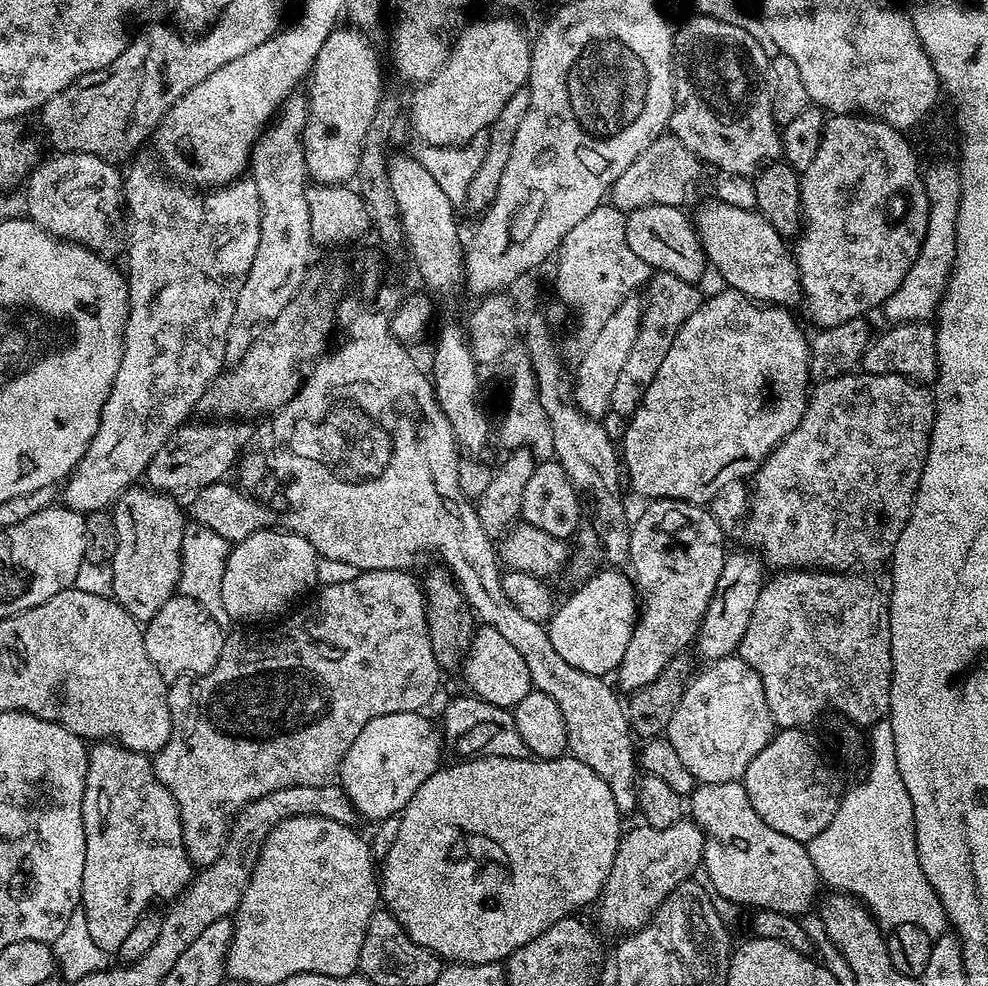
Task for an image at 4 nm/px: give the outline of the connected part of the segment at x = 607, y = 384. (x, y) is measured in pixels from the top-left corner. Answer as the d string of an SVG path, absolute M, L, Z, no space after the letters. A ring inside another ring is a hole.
M639 295L627 296L610 314L602 326L601 332L590 342L588 347L579 353L580 365L574 368L574 379L572 380L572 398L576 401L578 410L582 410L587 416L593 418L604 418L609 415L612 406L612 395L614 394L614 382L618 382L618 370L622 370L622 365L626 363L626 358L630 358L630 350L634 346L634 338L638 336L640 329L640 319L644 317L642 300Z

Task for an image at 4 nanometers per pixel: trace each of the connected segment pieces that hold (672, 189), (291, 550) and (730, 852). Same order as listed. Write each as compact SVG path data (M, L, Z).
M671 134L659 136L653 144L646 146L622 174L612 183L610 189L611 207L625 214L633 212L636 208L650 206L651 204L665 204L675 208L684 208L687 200L696 196L696 187L700 184L700 168L702 162L678 138Z
M264 529L252 532L246 539L237 541L227 558L224 578L222 578L222 603L231 621L250 622L280 613L296 598L304 595L313 585L317 585L319 559L310 542L296 533L286 530Z
M740 780L700 784L695 787L690 795L690 816L704 831L702 868L703 871L708 871L709 881L707 880L707 883L719 899L728 900L737 906L749 904L749 909L752 910L769 908L794 917L799 917L801 913L809 911L813 907L814 901L817 899L818 877L814 870L814 862L810 862L807 847L803 843L795 841L794 838L771 829L754 810Z

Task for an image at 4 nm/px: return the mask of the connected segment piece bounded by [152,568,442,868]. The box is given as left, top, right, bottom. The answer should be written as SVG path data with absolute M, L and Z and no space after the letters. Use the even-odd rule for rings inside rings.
M403 568L359 571L357 577L350 581L338 582L337 585L323 585L319 589L321 592L301 612L296 612L289 620L282 621L280 628L264 628L261 632L229 631L224 637L222 654L215 668L201 676L179 676L177 680L171 681L168 705L172 715L172 733L166 746L162 746L162 750L155 753L152 769L158 782L162 782L162 786L166 786L170 794L174 794L174 802L178 806L182 822L182 842L193 865L208 868L220 857L233 820L250 802L274 790L286 790L290 786L322 786L329 783L339 773L342 758L346 758L346 750L354 746L354 738L362 734L366 722L374 722L374 718L382 718L382 714L419 712L427 709L427 704L436 696L436 687L440 684L442 673L434 658L428 633L424 590L421 581L417 577L415 580L412 575L411 571Z

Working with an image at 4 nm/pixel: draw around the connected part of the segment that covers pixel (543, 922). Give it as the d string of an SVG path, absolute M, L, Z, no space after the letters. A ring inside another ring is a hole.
M565 754L553 760L537 760L529 758L506 758L505 756L481 755L479 758L464 758L460 764L441 766L436 769L418 790L414 790L414 798L399 813L400 825L398 835L394 838L394 846L390 846L390 854L382 857L378 868L378 887L383 907L392 915L418 942L418 946L426 946L434 955L444 962L457 964L499 964L507 960L526 942L538 938L542 930L550 930L554 922L579 913L579 908L587 904L595 905L600 898L606 878L610 874L610 866L614 866L614 854L620 845L622 814L618 806L614 806L614 794L610 794L610 786L586 766L586 762Z

